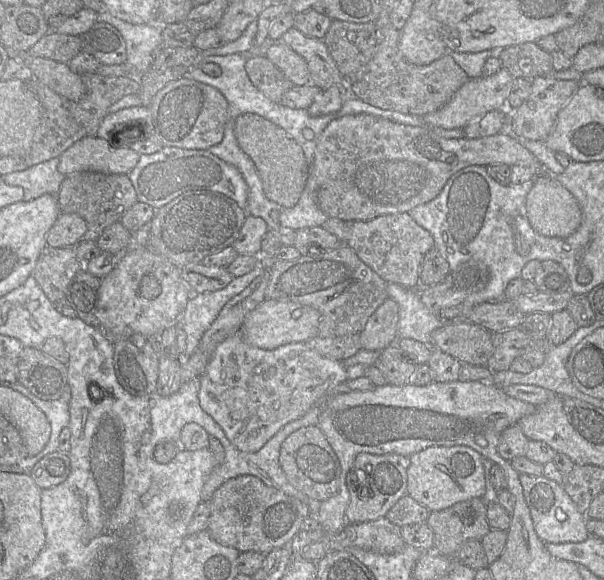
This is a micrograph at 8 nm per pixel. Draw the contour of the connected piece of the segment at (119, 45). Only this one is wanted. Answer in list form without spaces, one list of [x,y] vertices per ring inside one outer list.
[[[96,22],[80,35],[80,39],[82,51],[94,56],[102,65],[119,65],[127,61],[124,38],[106,22]]]

